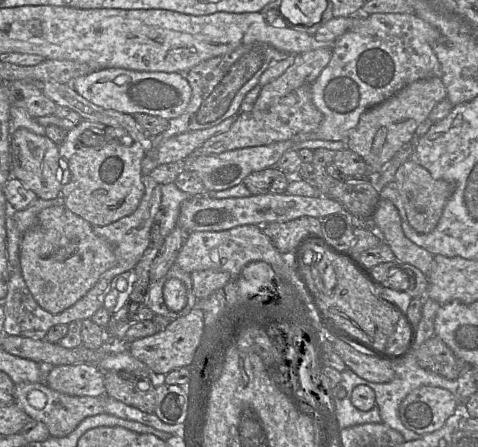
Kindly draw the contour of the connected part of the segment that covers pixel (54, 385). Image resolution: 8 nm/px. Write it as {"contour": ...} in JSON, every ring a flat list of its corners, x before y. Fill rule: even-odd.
{"contour":[[71,364,50,367,45,380,49,388,70,396,104,396,102,371,95,365]]}

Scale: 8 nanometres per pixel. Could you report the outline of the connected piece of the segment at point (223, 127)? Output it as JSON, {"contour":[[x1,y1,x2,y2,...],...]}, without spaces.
{"contour":[[236,116,229,117,211,128,188,131,156,145,157,165,182,163,212,136,230,129]]}

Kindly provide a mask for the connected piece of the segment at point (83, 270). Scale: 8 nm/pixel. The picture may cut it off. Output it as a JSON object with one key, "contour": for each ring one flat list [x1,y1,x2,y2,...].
{"contour":[[63,204,40,211,36,224,21,237,19,259,31,295,51,314,60,314,74,305,116,262,112,246,93,232,89,222]]}

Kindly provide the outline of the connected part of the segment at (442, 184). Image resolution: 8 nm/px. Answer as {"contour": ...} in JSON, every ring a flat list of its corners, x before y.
{"contour":[[415,159,400,165,395,174,394,186,401,196,409,224,419,233,429,233,436,227,446,202,456,190,454,183,434,179]]}

